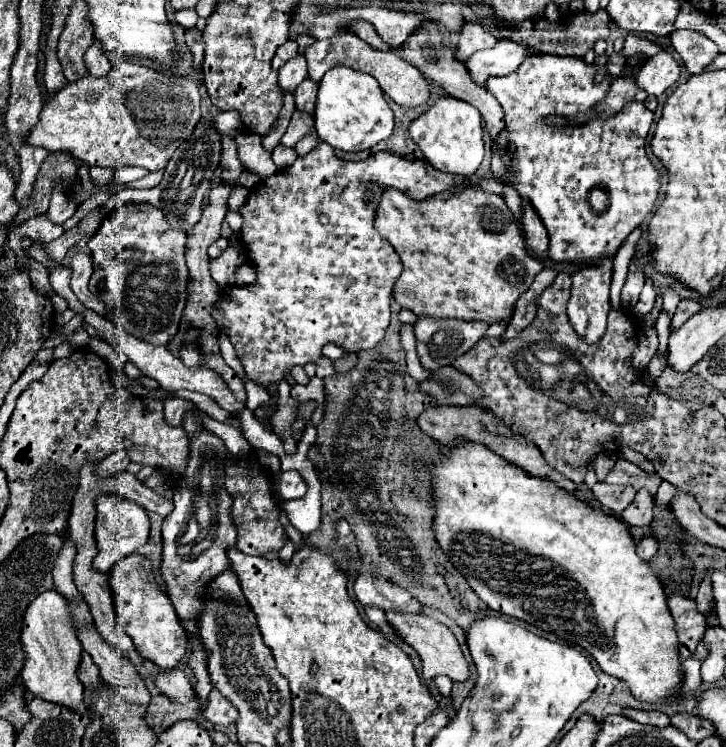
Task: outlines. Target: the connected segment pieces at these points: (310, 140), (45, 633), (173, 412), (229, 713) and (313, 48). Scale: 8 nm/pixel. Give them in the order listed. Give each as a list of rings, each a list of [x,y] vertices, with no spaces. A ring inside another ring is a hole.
[[[315,130],[313,132],[310,132],[303,138],[303,140],[300,140],[294,147],[296,150],[297,155],[304,156],[308,152],[310,152],[317,144],[319,143],[320,139],[317,136],[317,133]]]
[[[55,590],[41,592],[27,606],[21,626],[21,644],[25,662],[19,676],[27,690],[47,702],[83,714],[87,708],[83,702],[83,684],[77,676],[83,648],[77,634],[73,634],[73,626],[69,626],[69,608],[65,606],[65,598],[61,598],[61,594],[57,594]]]
[[[178,397],[168,398],[163,402],[165,419],[172,426],[179,426],[182,424],[184,413],[192,408],[193,403]]]
[[[215,688],[211,690],[211,694],[207,698],[207,708],[203,710],[203,714],[215,726],[227,726],[229,722],[237,720],[237,708]]]
[[[339,30],[333,38],[329,40],[317,40],[313,42],[311,46],[305,48],[305,56],[307,56],[307,66],[309,66],[309,76],[319,82],[323,78],[323,74],[333,68],[333,66],[349,66],[349,68],[355,68],[355,70],[361,70],[361,72],[367,72],[371,74],[381,90],[391,96],[397,104],[401,106],[419,106],[419,104],[425,104],[427,98],[429,98],[429,88],[427,88],[427,80],[421,76],[421,72],[411,66],[409,62],[405,62],[403,58],[399,58],[395,54],[395,50],[389,50],[389,52],[381,52],[373,46],[369,46],[365,40],[361,40],[353,30]]]

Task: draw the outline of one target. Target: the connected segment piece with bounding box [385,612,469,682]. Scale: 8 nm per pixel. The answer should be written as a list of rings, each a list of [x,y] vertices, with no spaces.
[[[385,612],[389,624],[395,628],[395,632],[409,644],[415,648],[415,652],[421,656],[423,660],[423,678],[431,680],[439,674],[445,674],[449,678],[453,678],[453,682],[465,682],[469,678],[469,668],[467,668],[467,660],[461,654],[459,642],[457,638],[451,634],[451,630],[439,622],[435,622],[429,616],[407,616],[401,612]]]

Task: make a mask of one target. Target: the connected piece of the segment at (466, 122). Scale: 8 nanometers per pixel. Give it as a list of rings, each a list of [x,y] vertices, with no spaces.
[[[449,94],[437,98],[435,104],[429,106],[429,110],[417,116],[409,126],[409,134],[413,142],[421,148],[425,160],[443,172],[471,176],[479,168],[485,154],[481,112],[469,102],[463,102]]]

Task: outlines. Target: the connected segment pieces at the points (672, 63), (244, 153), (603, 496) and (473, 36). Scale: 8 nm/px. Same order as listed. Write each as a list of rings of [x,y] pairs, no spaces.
[[[659,52],[649,58],[637,74],[637,86],[645,88],[651,96],[661,96],[679,80],[679,64],[669,52]]]
[[[241,134],[235,138],[235,142],[237,142],[239,158],[249,172],[255,172],[261,180],[265,180],[277,172],[277,166],[273,162],[271,154],[261,144],[261,136]]]
[[[597,482],[591,490],[597,496],[597,500],[605,508],[613,510],[615,514],[621,514],[635,498],[635,488],[633,486],[615,486],[615,484]]]
[[[467,22],[461,30],[461,38],[459,38],[459,44],[457,44],[457,60],[465,62],[471,54],[475,54],[477,50],[483,50],[483,48],[493,48],[499,40],[485,32],[479,24],[475,22]]]

